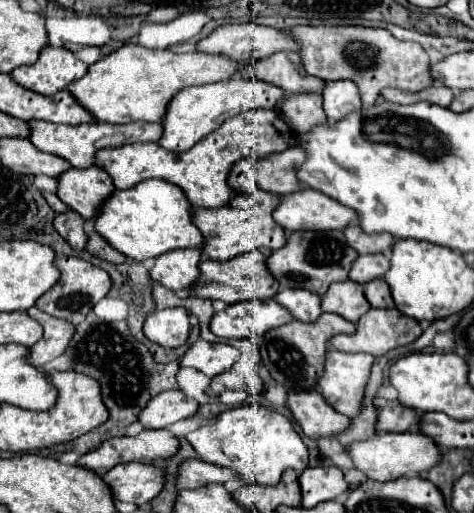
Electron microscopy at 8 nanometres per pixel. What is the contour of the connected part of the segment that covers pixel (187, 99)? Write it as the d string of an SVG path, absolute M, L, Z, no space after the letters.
M233 76L229 80L221 80L215 84L201 84L201 86L189 86L177 92L177 96L169 102L167 116L163 118L163 138L159 140L159 146L173 152L185 152L193 148L199 140L205 138L205 134L215 132L221 122L247 112L247 110L275 110L279 102L285 98L285 90L279 86L273 86L259 78L245 78L245 76Z

